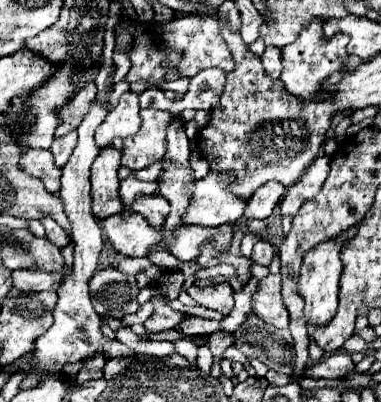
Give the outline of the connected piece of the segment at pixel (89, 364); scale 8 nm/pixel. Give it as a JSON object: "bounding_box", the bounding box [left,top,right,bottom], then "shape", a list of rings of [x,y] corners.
{"bounding_box":[75,352,106,385],"shape":[[[97,352],[95,358],[84,361],[83,368],[79,371],[79,374],[75,380],[75,383],[82,385],[84,382],[89,380],[96,380],[103,377],[103,367],[106,360],[103,358],[101,352]]]}

